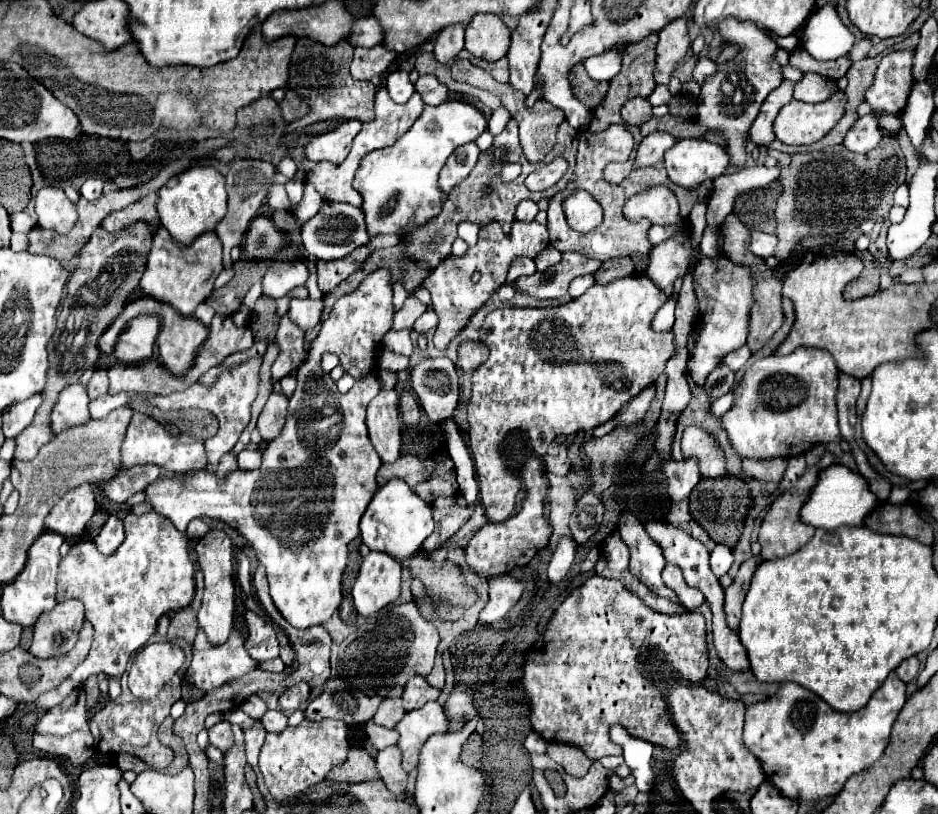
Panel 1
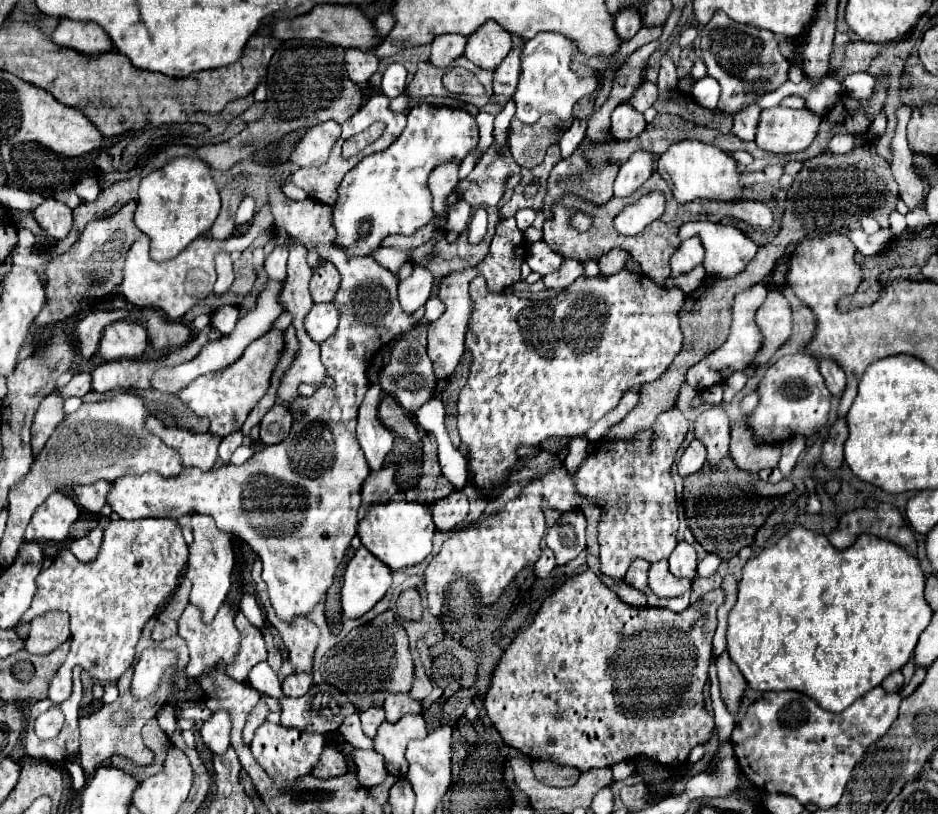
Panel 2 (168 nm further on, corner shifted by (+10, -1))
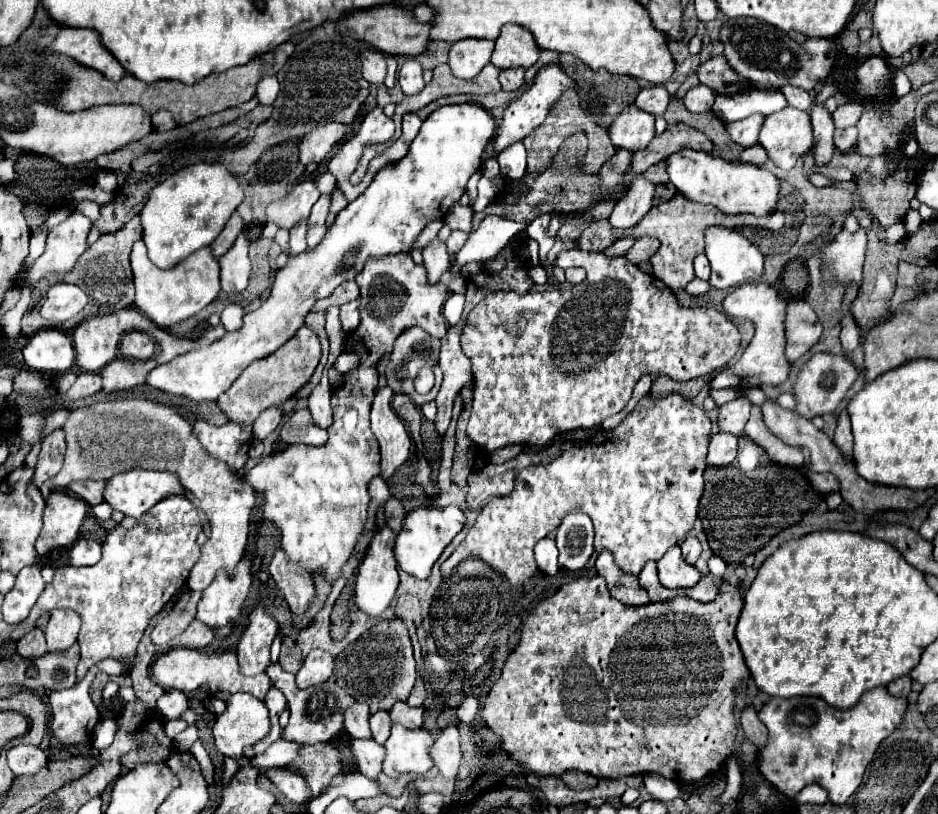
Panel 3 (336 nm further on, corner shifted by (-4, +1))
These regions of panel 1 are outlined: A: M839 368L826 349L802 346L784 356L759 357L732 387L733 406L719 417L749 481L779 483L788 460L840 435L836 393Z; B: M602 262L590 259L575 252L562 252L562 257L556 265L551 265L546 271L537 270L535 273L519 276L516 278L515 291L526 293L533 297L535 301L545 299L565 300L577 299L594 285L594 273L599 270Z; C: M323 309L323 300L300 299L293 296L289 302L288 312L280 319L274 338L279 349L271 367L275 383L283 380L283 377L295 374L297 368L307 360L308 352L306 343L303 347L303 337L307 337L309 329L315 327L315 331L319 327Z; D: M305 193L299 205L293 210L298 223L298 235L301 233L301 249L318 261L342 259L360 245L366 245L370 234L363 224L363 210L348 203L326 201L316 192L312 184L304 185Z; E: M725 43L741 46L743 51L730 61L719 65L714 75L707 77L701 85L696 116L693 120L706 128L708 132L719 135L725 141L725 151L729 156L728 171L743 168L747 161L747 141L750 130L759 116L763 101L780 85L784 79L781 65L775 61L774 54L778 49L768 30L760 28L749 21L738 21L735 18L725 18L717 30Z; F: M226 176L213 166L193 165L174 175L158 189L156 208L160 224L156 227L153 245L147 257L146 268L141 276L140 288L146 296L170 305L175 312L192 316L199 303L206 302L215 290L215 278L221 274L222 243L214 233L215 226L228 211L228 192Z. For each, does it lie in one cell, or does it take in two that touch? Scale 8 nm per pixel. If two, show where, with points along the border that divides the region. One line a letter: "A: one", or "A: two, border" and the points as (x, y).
A: two, border (787, 460), (782, 457), (769, 460), (746, 458), (742, 462)
B: two, border (593, 274), (588, 273), (578, 276), (567, 287), (567, 296)
C: two, border (286, 313), (296, 324), (307, 334)
D: two, border (323, 199), (315, 213), (299, 228)
E: one
F: two, border (159, 225), (183, 244), (190, 243), (202, 232), (213, 231)

